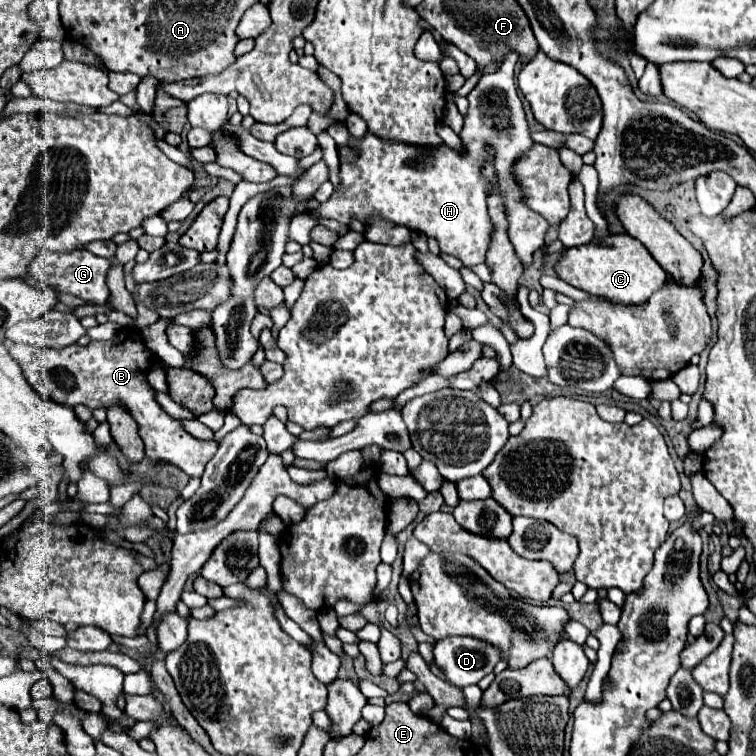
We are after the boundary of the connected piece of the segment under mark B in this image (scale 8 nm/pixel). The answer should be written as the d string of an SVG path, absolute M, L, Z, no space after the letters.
M123 328L109 342L89 342L87 346L67 346L61 350L37 348L37 346L9 346L11 358L21 366L23 376L37 394L45 400L77 406L83 404L91 410L121 406L129 410L139 426L139 436L145 442L145 456L153 464L173 464L181 468L187 476L197 478L203 474L205 464L215 456L217 444L213 440L197 440L181 428L181 422L171 418L155 400L155 390L147 382L147 370L155 352L145 348L139 340L139 332L133 328Z

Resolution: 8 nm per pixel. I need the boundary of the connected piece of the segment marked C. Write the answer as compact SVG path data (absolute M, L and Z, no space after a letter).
M607 234L603 240L591 240L591 244L563 250L555 262L555 272L571 286L617 304L643 304L667 282L665 270L659 268L649 250L627 234Z

